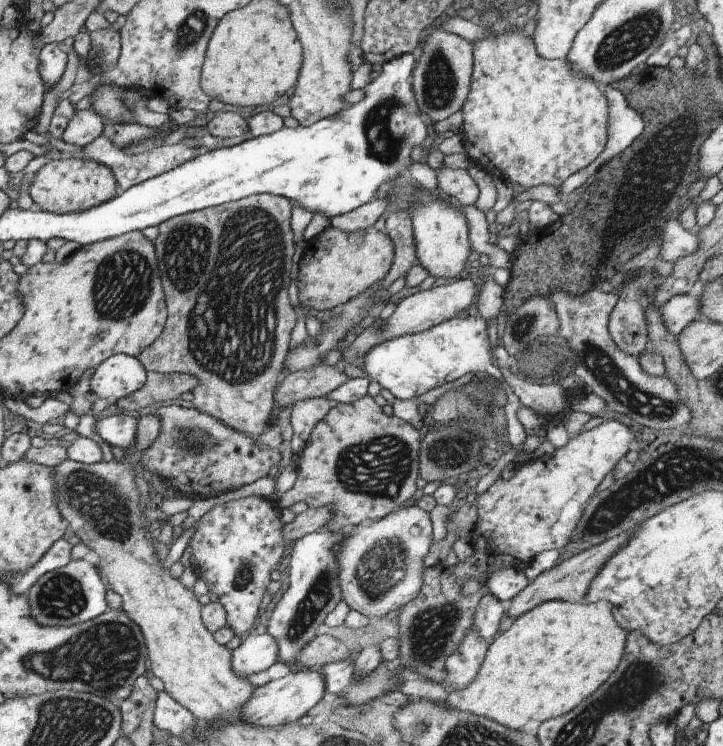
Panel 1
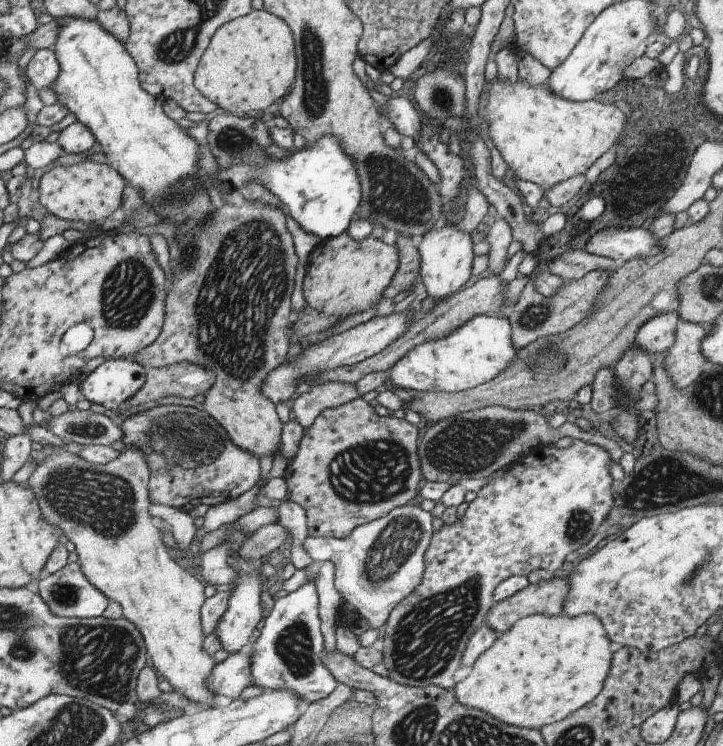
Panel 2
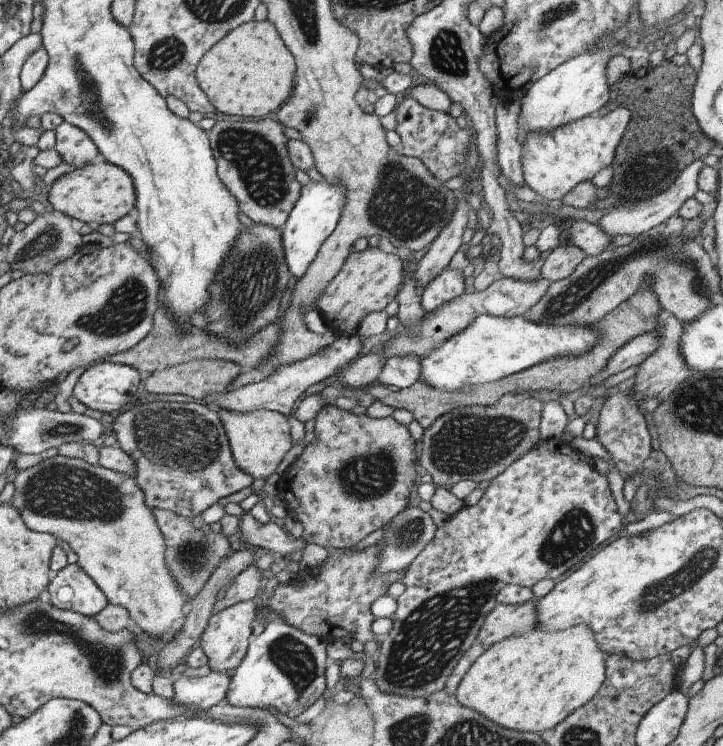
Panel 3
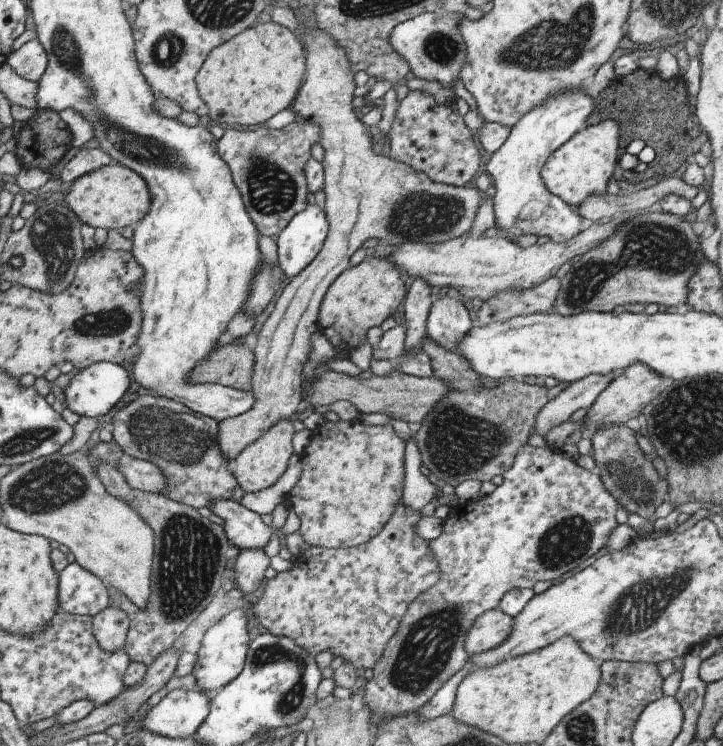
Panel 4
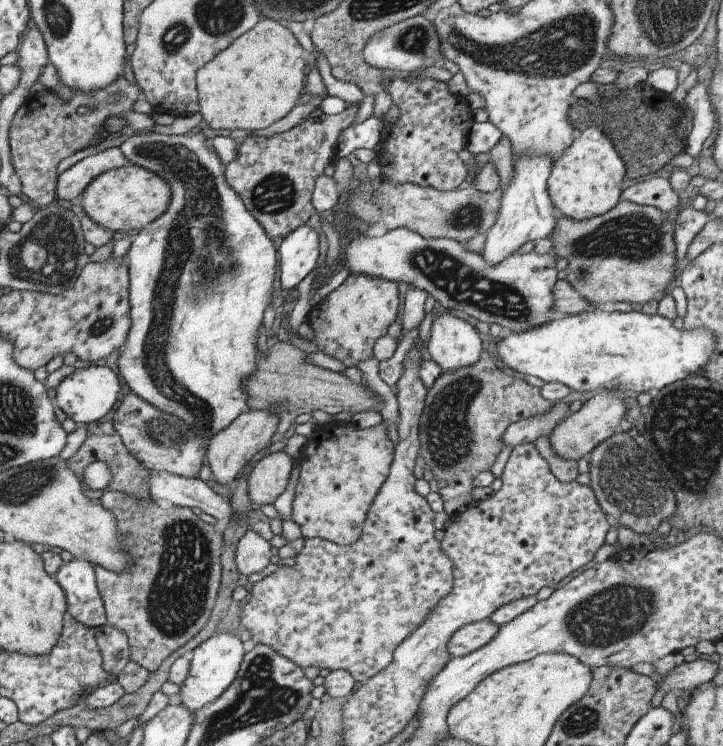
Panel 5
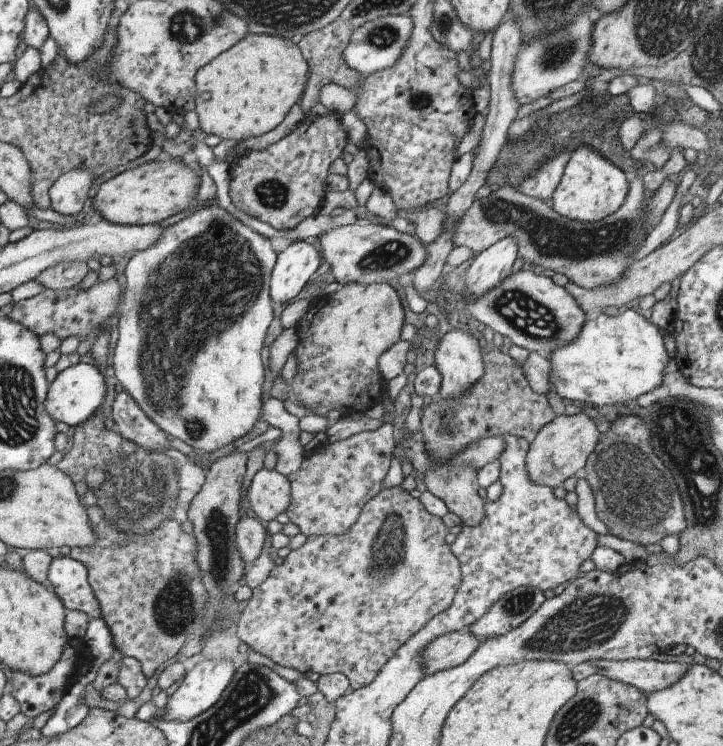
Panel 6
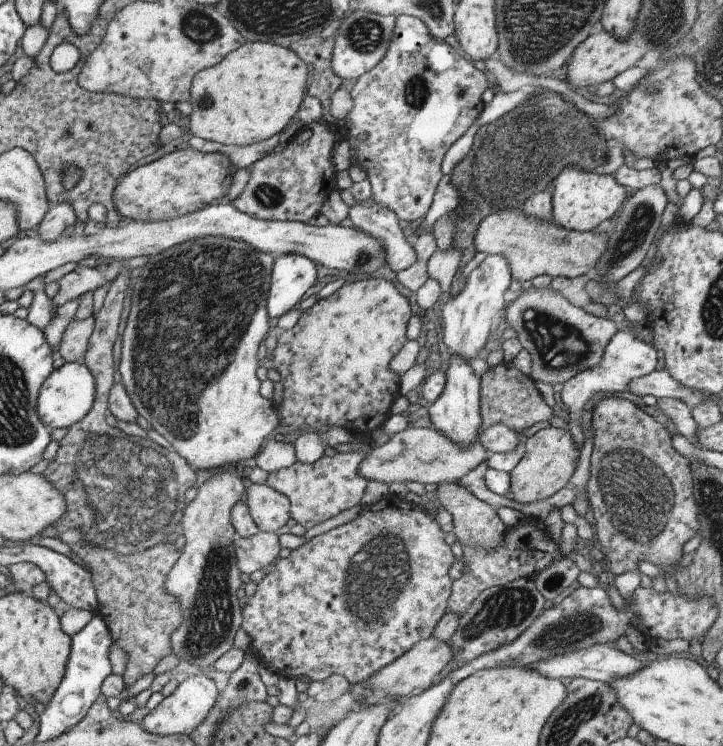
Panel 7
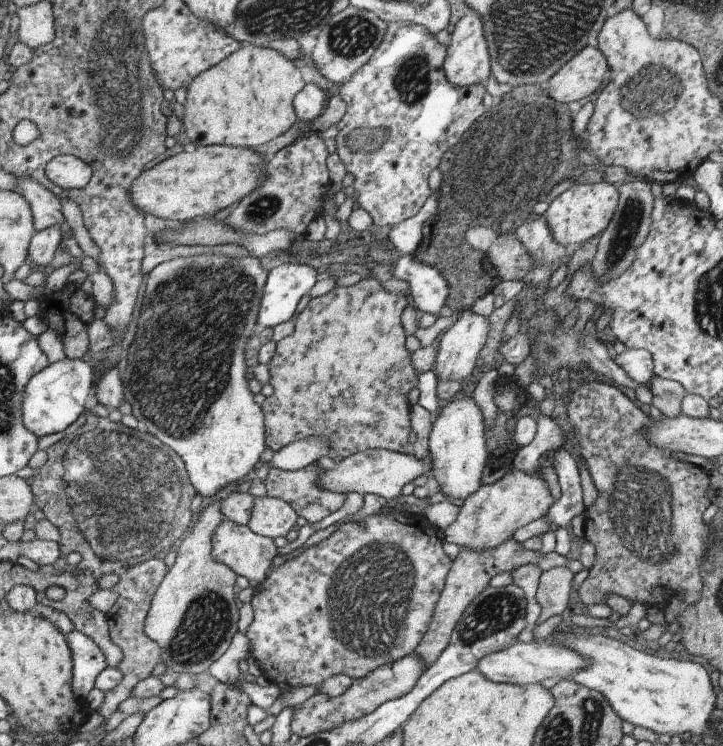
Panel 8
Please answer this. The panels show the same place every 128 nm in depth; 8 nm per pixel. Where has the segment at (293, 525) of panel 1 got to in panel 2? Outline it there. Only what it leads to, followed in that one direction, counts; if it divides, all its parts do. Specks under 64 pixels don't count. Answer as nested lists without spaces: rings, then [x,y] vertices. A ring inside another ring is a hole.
[[[278,522],[262,525],[243,540],[241,548],[237,550],[237,558],[259,560],[268,555],[275,556],[276,549],[283,544],[287,533],[287,530]]]

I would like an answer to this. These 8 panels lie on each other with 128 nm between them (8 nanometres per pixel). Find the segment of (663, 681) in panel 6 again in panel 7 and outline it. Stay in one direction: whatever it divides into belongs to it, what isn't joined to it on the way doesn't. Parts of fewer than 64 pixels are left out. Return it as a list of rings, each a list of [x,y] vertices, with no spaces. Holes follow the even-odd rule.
[[[595,644],[594,646],[575,650],[574,652],[569,652],[538,664],[533,664],[529,666],[530,669],[538,671],[541,675],[545,677],[550,677],[551,679],[560,678],[576,678],[582,677],[583,679],[588,679],[591,681],[600,681],[601,683],[611,683],[614,679],[621,679],[629,677],[630,675],[635,675],[639,670],[644,668],[644,662],[639,662],[637,658],[633,658],[632,655],[628,655],[624,650],[619,648],[613,648],[606,644]]]

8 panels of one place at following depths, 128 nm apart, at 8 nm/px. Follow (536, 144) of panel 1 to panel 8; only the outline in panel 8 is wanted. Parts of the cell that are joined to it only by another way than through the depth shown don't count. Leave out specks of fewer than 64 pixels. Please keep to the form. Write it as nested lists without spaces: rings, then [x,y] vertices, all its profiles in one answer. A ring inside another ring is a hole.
[[[607,182],[571,185],[565,191],[553,193],[548,199],[549,207],[543,213],[551,238],[558,244],[583,243],[599,235],[611,221],[618,204],[618,190]]]

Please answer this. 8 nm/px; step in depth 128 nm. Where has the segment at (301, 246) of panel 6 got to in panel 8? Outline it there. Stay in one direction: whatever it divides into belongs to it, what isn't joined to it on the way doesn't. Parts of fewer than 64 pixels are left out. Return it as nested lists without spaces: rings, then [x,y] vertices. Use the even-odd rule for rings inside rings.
[[[297,261],[275,264],[268,270],[263,286],[260,308],[256,317],[257,330],[275,328],[280,323],[289,321],[295,314],[295,309],[301,296],[309,293],[316,282],[316,270],[311,264],[300,264]]]

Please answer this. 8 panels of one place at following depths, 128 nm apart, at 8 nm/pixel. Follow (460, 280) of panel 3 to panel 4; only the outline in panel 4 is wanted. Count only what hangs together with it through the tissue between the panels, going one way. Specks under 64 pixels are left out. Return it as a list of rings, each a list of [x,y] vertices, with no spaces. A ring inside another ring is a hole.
[[[441,291],[437,296],[433,297],[433,302],[429,306],[426,315],[426,334],[431,341],[437,345],[441,345],[443,349],[454,350],[457,342],[472,328],[472,322],[465,306],[461,304],[459,297],[445,295],[445,291]]]

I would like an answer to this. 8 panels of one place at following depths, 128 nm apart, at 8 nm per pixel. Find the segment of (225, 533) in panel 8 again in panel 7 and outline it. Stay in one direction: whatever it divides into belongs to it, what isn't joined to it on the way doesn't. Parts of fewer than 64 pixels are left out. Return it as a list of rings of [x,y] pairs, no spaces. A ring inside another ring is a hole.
[[[259,531],[249,537],[237,536],[233,544],[236,565],[244,578],[261,567],[272,564],[280,550],[278,537],[268,531]]]

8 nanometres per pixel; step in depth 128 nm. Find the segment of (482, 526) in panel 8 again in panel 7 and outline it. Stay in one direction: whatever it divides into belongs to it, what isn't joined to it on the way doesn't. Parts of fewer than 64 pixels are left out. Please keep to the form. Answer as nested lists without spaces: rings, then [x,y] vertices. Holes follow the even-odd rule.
[[[551,424],[549,428],[537,430],[533,436],[525,438],[523,455],[509,473],[510,494],[506,498],[527,504],[551,497],[567,487],[580,457],[582,438],[579,433],[573,426],[562,429]]]

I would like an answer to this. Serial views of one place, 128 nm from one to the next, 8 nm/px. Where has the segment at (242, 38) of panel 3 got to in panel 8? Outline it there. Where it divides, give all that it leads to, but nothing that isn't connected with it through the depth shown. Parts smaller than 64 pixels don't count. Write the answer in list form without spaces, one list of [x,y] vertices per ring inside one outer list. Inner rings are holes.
[[[241,44],[238,50],[229,54],[221,62],[197,74],[186,89],[186,102],[181,120],[181,134],[191,142],[191,147],[206,145],[226,145],[229,147],[255,148],[279,135],[283,135],[296,121],[292,101],[303,89],[303,76],[298,63],[284,58],[269,47]]]

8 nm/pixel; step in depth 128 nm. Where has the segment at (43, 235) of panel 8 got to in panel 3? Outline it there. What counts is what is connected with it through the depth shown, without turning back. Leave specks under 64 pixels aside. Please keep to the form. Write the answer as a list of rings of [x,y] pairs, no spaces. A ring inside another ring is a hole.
[[[61,122],[55,128],[55,146],[53,147],[62,159],[62,162],[77,168],[79,164],[87,164],[98,151],[93,142],[79,128]]]

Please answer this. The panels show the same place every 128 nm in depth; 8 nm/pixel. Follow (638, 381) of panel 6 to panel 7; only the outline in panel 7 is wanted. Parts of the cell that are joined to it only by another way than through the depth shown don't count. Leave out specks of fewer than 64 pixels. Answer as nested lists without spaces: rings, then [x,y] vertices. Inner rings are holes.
[[[623,326],[617,327],[616,332],[610,336],[598,363],[585,367],[580,373],[571,376],[564,382],[562,402],[569,409],[569,414],[580,412],[581,407],[595,394],[617,394],[626,392],[628,385],[638,377],[650,374],[656,365],[655,349],[651,344],[639,340],[634,332],[626,330]]]

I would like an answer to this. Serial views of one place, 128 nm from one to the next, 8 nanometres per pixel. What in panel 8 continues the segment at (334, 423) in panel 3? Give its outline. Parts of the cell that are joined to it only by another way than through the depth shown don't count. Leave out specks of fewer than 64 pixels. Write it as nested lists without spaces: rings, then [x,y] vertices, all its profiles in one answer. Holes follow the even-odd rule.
[[[313,463],[295,471],[283,471],[269,466],[269,472],[267,472],[264,481],[266,496],[287,502],[297,517],[301,517],[310,523],[316,523],[332,511],[337,511],[346,498],[345,493],[320,490],[320,486],[315,480],[318,476],[317,472],[318,468]]]

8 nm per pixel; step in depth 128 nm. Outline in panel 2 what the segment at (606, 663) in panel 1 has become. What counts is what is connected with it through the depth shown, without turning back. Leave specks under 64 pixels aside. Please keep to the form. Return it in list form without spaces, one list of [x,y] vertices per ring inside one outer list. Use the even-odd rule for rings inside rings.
[[[534,614],[517,620],[503,634],[498,634],[471,665],[471,672],[454,684],[453,694],[459,704],[487,713],[502,723],[539,730],[560,721],[575,709],[593,700],[609,672],[611,640],[607,638],[597,616],[581,614],[575,618]]]

